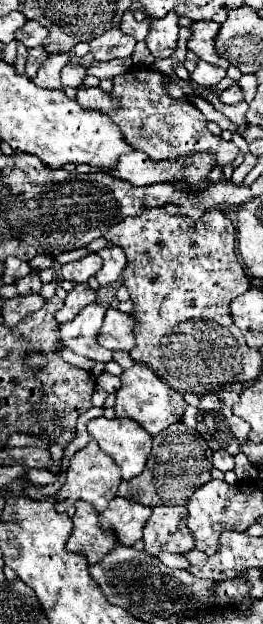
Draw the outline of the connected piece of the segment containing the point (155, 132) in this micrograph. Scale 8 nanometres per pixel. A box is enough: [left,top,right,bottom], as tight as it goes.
[77,65,239,167]

